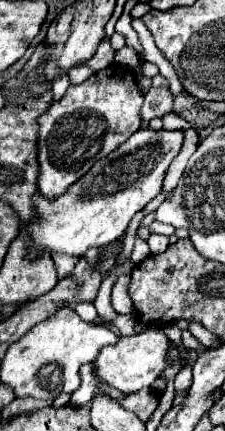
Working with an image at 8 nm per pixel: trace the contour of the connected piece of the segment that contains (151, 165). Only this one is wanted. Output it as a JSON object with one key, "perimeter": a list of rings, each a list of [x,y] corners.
{"perimeter":[[[137,130],[115,152],[97,160],[65,194],[57,198],[47,198],[41,192],[33,194],[33,220],[19,224],[19,230],[27,232],[33,242],[27,250],[27,258],[37,260],[43,252],[49,256],[67,254],[81,258],[89,248],[117,240],[127,230],[131,218],[161,192],[165,172],[179,154],[181,144],[183,132],[179,130]]]}

